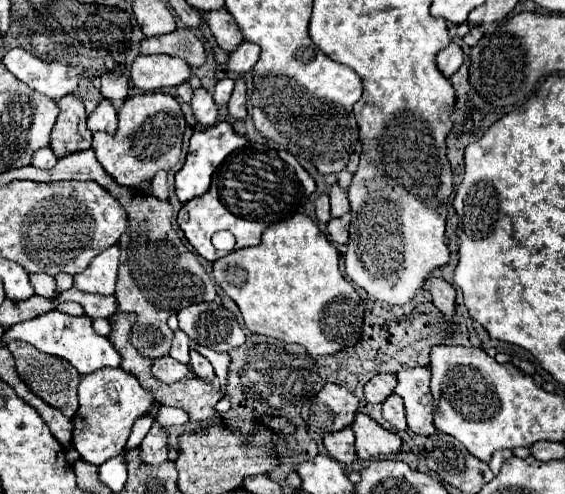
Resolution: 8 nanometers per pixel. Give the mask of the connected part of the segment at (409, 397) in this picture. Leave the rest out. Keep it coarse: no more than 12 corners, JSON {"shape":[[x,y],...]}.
{"shape":[[428,367],[396,373],[408,429],[434,435]]}

